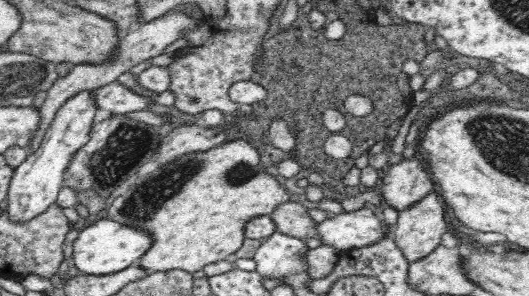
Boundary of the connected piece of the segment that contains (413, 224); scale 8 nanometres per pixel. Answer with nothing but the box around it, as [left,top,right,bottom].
[394,190,447,262]

